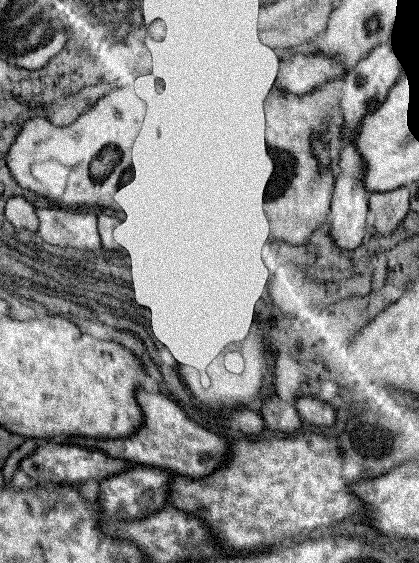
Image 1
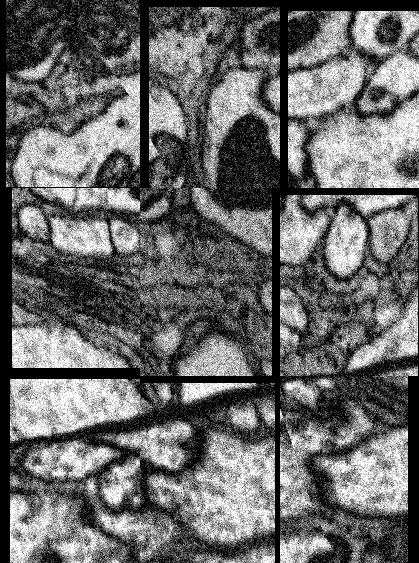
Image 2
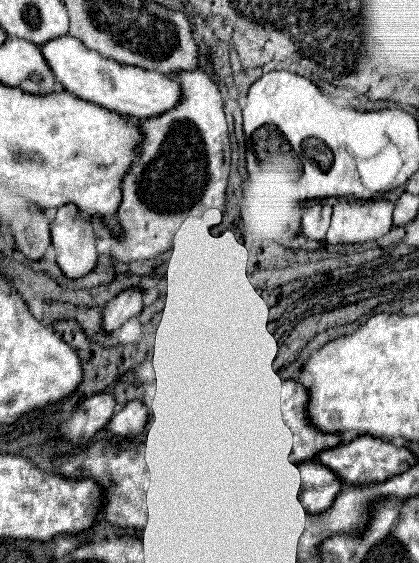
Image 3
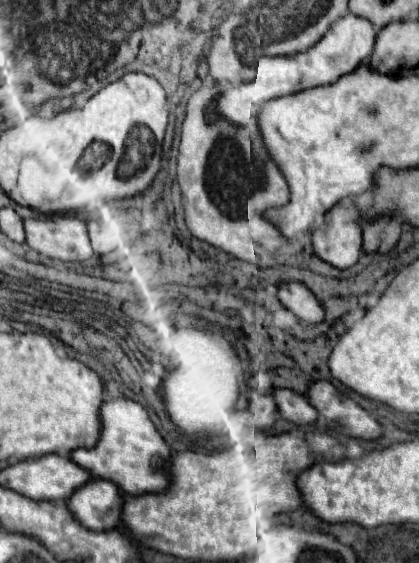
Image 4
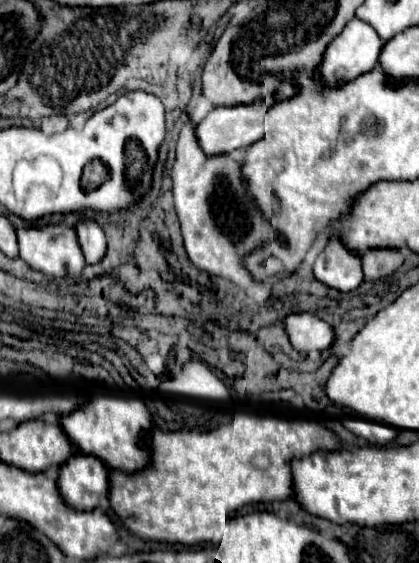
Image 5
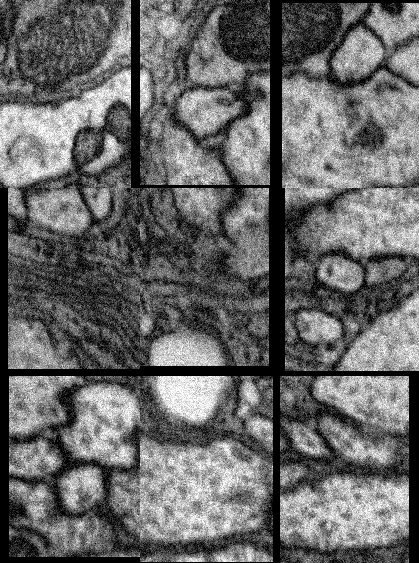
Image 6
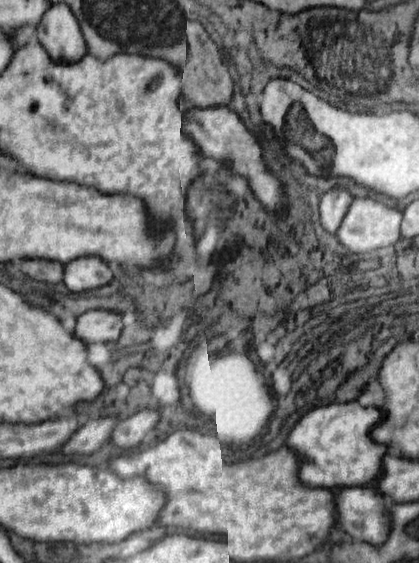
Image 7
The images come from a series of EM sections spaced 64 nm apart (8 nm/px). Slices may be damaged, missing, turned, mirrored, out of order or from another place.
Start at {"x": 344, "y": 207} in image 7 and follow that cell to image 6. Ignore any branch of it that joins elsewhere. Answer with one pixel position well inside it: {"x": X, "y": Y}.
{"x": 97, "y": 196}

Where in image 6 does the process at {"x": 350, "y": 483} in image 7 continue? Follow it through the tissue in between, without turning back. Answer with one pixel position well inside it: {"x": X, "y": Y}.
{"x": 107, "y": 418}

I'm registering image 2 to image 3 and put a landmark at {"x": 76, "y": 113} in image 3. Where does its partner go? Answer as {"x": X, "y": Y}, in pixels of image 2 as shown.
{"x": 348, "y": 123}

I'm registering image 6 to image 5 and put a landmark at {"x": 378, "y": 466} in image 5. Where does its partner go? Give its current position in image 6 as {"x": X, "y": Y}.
{"x": 365, "y": 488}

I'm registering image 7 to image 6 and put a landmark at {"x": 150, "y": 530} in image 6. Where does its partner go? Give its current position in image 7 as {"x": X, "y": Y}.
{"x": 262, "y": 544}

